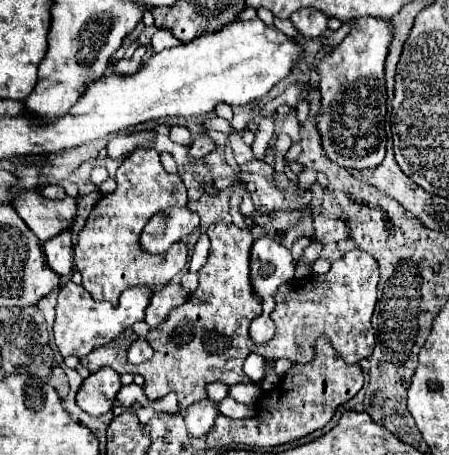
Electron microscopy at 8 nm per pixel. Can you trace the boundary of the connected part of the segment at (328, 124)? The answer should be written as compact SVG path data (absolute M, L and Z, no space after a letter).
M376 17L356 19L354 29L334 51L318 63L322 111L318 129L322 147L332 161L346 169L370 169L382 163L386 153L386 87L384 59L392 39L390 21Z

